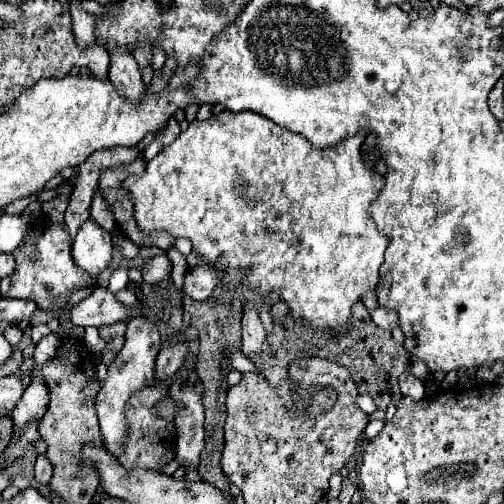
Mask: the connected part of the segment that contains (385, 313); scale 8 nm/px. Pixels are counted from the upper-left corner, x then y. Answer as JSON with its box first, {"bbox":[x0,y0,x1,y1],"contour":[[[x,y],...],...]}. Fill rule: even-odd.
{"bbox":[371,308,399,330],"contour":[[[375,308],[375,310],[371,310],[371,318],[373,318],[373,322],[379,326],[379,328],[383,328],[383,330],[393,330],[397,324],[399,324],[399,316],[397,316],[397,312],[395,310],[387,310],[387,308]]]}

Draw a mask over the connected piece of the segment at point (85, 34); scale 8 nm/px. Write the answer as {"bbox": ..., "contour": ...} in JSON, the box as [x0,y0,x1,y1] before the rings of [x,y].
{"bbox":[71,2,95,50],"contour":[[[77,2],[71,6],[71,18],[73,18],[75,42],[81,50],[87,50],[95,42],[95,16],[83,12]]]}

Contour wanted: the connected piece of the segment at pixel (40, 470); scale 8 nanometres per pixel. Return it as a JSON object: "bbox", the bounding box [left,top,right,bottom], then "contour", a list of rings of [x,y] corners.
{"bbox":[35,454,53,484],"contour":[[[39,454],[39,456],[37,456],[37,462],[35,462],[35,480],[37,480],[39,484],[47,484],[47,482],[51,480],[51,476],[53,476],[53,466],[51,466],[51,462],[47,460],[45,454]]]}

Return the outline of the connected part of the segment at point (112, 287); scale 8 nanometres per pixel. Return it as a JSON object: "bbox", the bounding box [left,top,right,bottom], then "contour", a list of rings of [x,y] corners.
{"bbox":[107,269,128,292],"contour":[[[117,269],[111,275],[107,288],[111,292],[118,292],[125,288],[128,282],[128,271],[126,269]]]}

